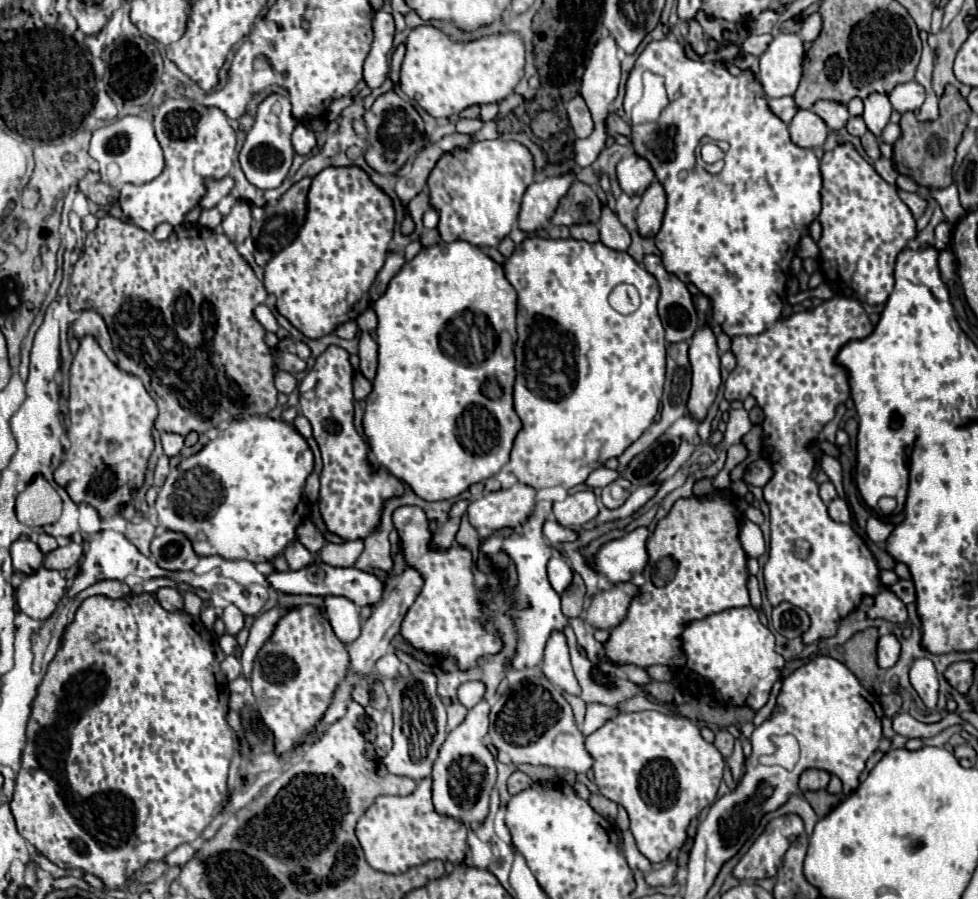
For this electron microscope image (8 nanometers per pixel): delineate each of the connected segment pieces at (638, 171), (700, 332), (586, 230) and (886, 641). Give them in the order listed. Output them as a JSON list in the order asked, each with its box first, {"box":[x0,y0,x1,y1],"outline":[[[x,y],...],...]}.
[{"box":[616,154,654,196],"outline":[[[630,154],[630,156],[622,158],[616,166],[616,174],[618,174],[620,188],[628,196],[642,196],[644,190],[654,180],[652,164],[646,158],[638,156],[638,154]]]},{"box":[688,324,722,420],"outline":[[[702,324],[690,340],[690,364],[692,364],[692,390],[688,410],[694,420],[704,420],[722,382],[716,334],[708,324]]]},{"box":[570,226,600,242],"outline":[[[572,226],[570,234],[574,240],[586,240],[586,242],[598,242],[600,240],[596,226]]]},{"box":[878,634,900,670],"outline":[[[886,634],[878,642],[878,666],[888,670],[898,662],[900,656],[900,644],[894,634]]]}]

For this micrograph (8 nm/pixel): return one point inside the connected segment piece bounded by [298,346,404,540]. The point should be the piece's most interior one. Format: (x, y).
(352, 495)

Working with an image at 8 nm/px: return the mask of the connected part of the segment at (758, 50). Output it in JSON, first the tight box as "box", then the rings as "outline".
{"box":[742,34,772,56],"outline":[[[750,34],[744,44],[742,44],[742,50],[746,54],[754,54],[754,56],[760,56],[766,48],[768,48],[768,42],[772,40],[772,34],[762,34],[762,36],[756,36],[756,34]]]}

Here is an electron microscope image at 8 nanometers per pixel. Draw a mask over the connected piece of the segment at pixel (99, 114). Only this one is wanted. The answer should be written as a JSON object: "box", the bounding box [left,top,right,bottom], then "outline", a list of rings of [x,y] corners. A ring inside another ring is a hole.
{"box":[94,92,116,120],"outline":[[[100,92],[94,104],[94,116],[102,120],[114,120],[116,118],[116,104],[106,92]]]}

